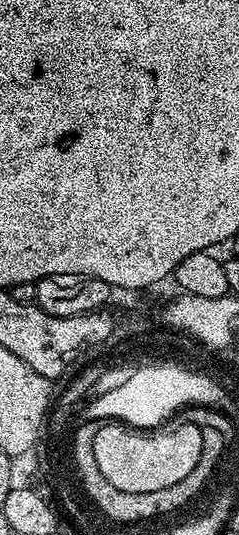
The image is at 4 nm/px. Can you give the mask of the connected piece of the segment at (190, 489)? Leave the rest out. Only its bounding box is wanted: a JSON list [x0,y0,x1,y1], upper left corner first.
[77,428,221,519]

